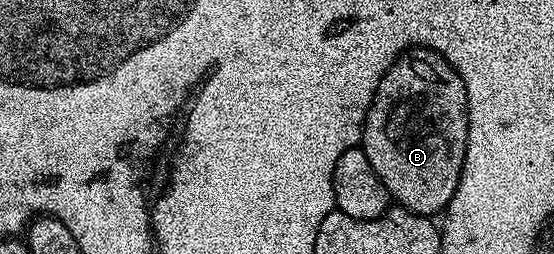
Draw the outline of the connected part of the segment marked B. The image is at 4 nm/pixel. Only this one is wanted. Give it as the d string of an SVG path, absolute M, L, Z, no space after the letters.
M404 50L387 69L363 121L361 148L402 209L428 216L446 211L465 164L467 93L461 76L436 50Z

